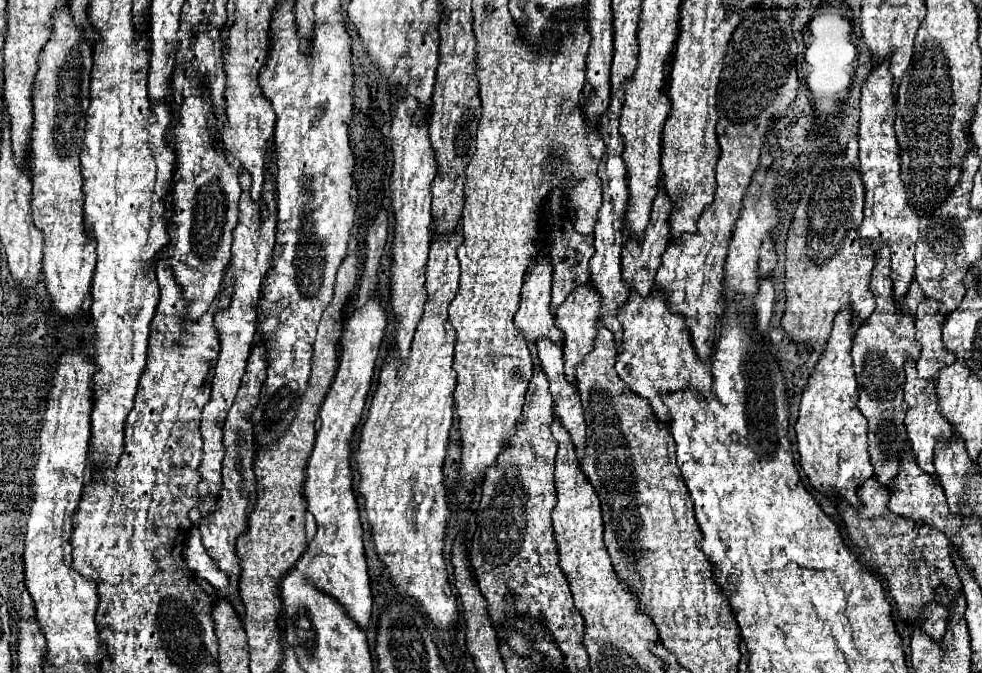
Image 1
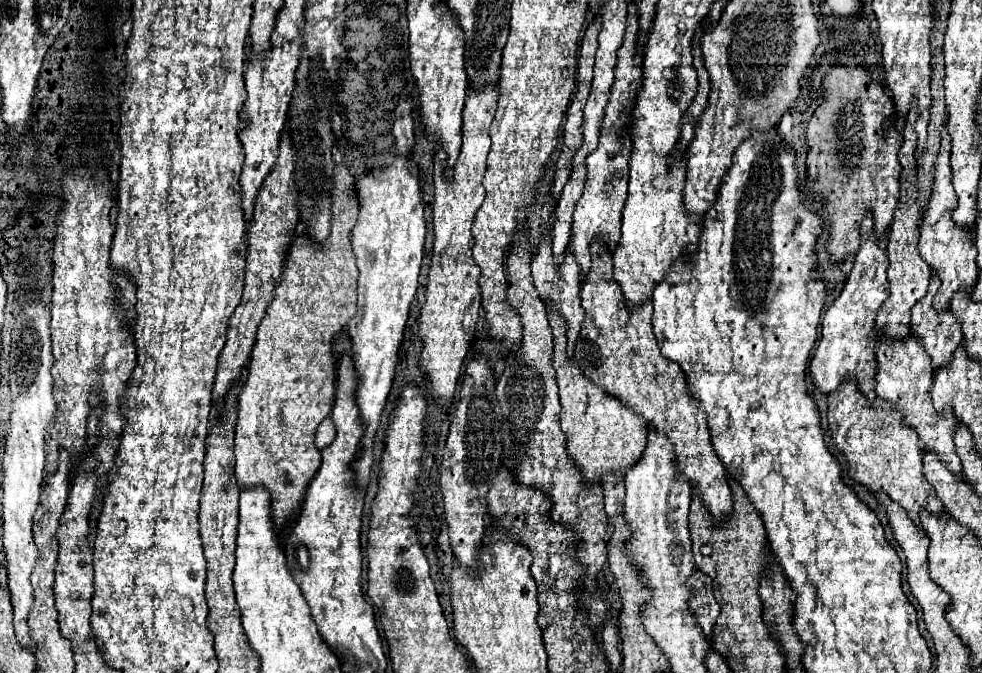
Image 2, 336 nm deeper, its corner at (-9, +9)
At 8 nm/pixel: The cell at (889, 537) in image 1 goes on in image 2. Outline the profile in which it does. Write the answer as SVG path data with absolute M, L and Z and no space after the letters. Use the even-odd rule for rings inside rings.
M846 381L828 395L828 425L832 431L832 441L846 455L850 465L850 477L856 483L876 493L884 491L908 511L914 523L920 523L920 507L926 507L936 515L942 513L944 505L922 473L918 433L914 431L914 427L904 423L904 415L896 409L896 405L888 401L884 403L884 399L880 397L870 403L860 393L854 381Z

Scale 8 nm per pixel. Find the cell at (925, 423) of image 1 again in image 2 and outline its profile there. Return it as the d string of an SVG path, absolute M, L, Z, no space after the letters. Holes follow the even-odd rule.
M932 273L928 293L912 307L912 323L910 323L910 329L922 339L922 345L928 351L934 369L948 363L954 349L958 349L962 343L960 321L954 317L954 313L950 309L938 313L932 307L932 299L938 287L940 279L936 279L936 275Z

